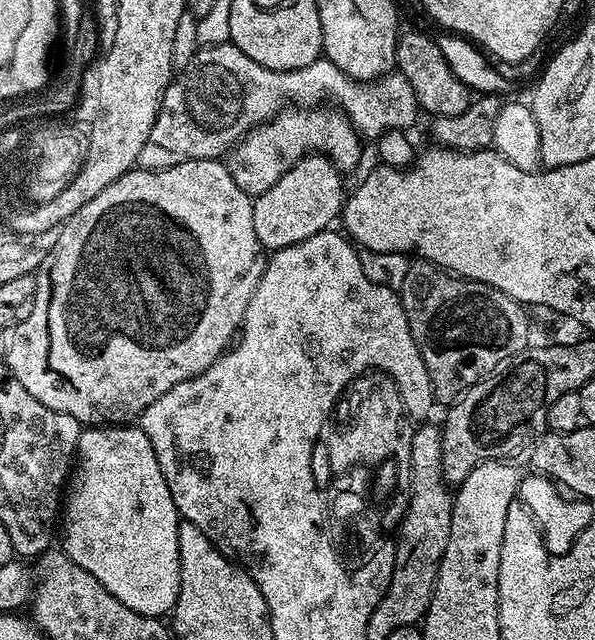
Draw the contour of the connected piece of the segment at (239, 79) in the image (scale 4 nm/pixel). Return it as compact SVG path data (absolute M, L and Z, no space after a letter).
M230 41L213 44L212 47L200 46L189 65L182 68L165 89L159 112L153 121L153 129L149 129L149 141L145 141L145 146L141 149L138 166L145 171L160 171L194 159L219 159L226 156L254 127L279 114L288 104L319 105L322 104L319 103L322 99L328 99L331 102L328 104L342 111L360 136L367 141L378 140L387 131L406 132L407 127L413 126L415 118L421 115L413 85L409 85L409 81L405 81L405 77L397 69L381 79L360 81L337 69L333 61L320 57L301 69L274 71L265 69L265 65L257 65L253 57L245 57L245 53L241 53L241 49L237 49Z

